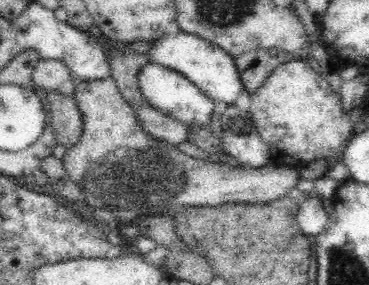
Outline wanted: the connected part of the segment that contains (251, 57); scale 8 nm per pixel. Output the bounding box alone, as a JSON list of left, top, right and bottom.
[234,51,292,95]

